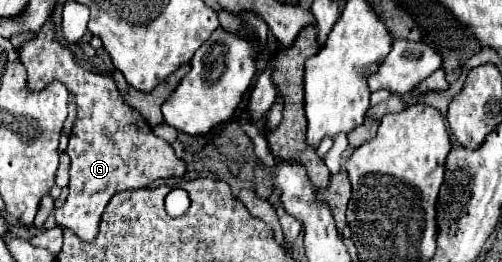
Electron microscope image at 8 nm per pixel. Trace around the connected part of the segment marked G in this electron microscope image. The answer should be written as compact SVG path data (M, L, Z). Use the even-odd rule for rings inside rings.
M52 17L46 19L46 23L42 25L42 29L38 33L34 33L32 39L24 41L22 47L18 49L20 61L28 71L26 77L26 87L30 87L30 91L38 91L42 87L46 87L52 81L60 81L76 99L76 119L72 125L72 135L70 135L70 143L68 143L68 155L72 159L72 167L70 167L70 193L66 203L56 211L56 223L60 227L66 227L70 231L74 231L82 241L92 241L98 235L98 225L104 213L104 207L108 205L108 201L118 193L118 191L126 191L126 189L140 189L140 187L148 187L152 181L156 179L170 179L170 177L182 177L186 173L184 161L180 161L172 147L152 135L152 129L148 125L148 121L142 117L142 113L138 109L128 107L128 103L124 101L124 97L120 95L120 91L116 89L116 83L112 77L106 75L98 75L92 71L86 71L84 67L76 65L74 61L74 53L68 47L62 47L56 39L56 27Z

